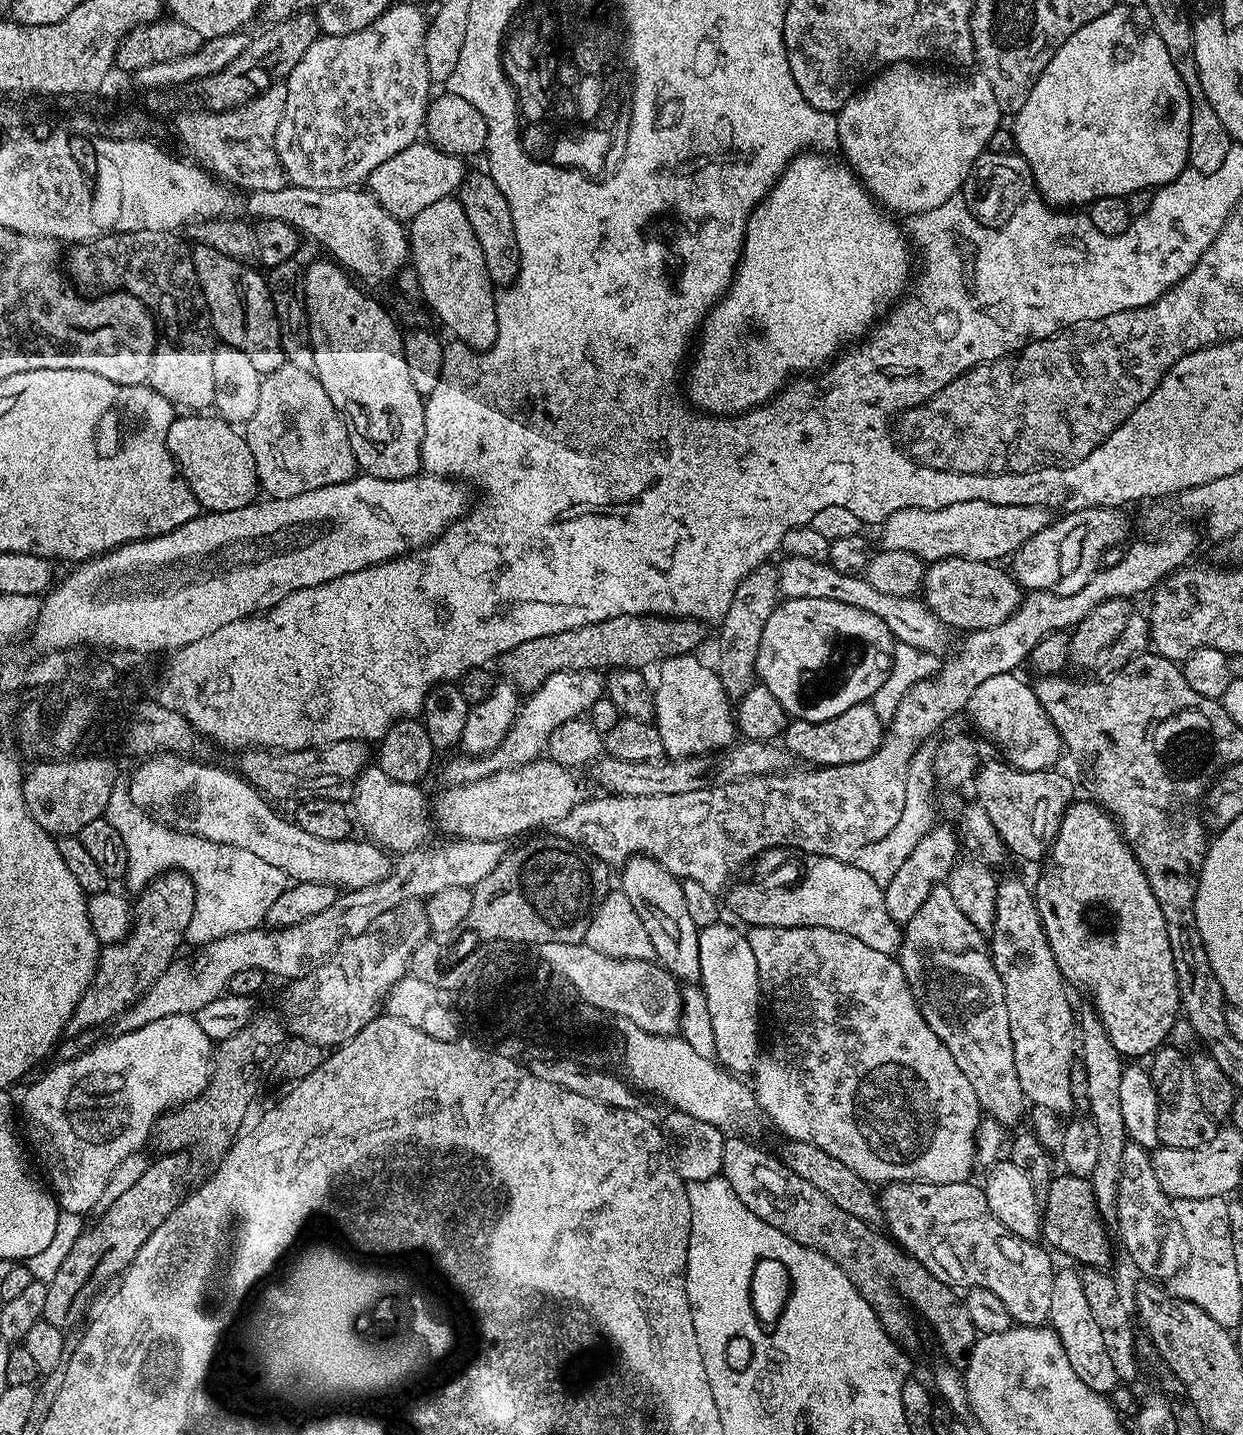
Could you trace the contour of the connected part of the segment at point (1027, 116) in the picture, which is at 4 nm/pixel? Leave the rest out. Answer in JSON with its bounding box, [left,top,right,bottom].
[1010,2,1191,210]

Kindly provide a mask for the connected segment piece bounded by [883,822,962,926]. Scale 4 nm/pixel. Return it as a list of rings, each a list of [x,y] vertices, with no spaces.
[[[948,822],[937,823],[924,835],[922,842],[914,846],[913,853],[910,854],[910,858],[906,858],[906,862],[902,862],[898,874],[894,874],[894,878],[890,878],[890,882],[883,885],[886,910],[890,910],[897,924],[901,926],[908,924],[910,918],[914,918],[918,906],[926,902],[930,890],[947,881],[961,852],[962,844],[958,839],[957,829]]]

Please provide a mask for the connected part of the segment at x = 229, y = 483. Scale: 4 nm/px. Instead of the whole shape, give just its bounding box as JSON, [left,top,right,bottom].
[168,414,260,512]

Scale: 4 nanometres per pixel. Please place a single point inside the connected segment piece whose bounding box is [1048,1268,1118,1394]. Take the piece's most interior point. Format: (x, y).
(1070, 1317)

